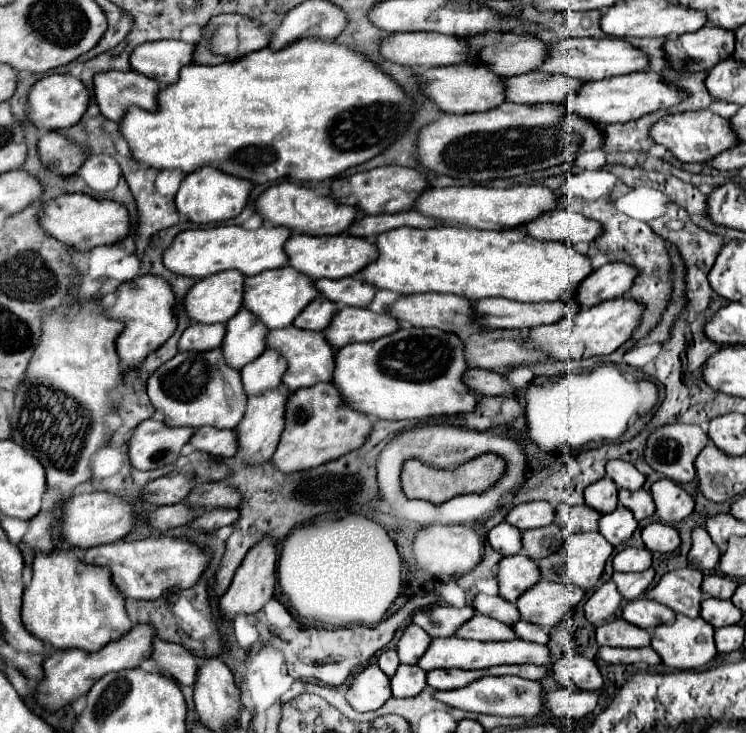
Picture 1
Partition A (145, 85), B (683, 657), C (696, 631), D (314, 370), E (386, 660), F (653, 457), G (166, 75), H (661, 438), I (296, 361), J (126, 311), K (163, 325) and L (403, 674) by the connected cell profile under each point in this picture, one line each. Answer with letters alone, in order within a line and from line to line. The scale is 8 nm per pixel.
A
B C
D I
E
F H
G
J K
L

